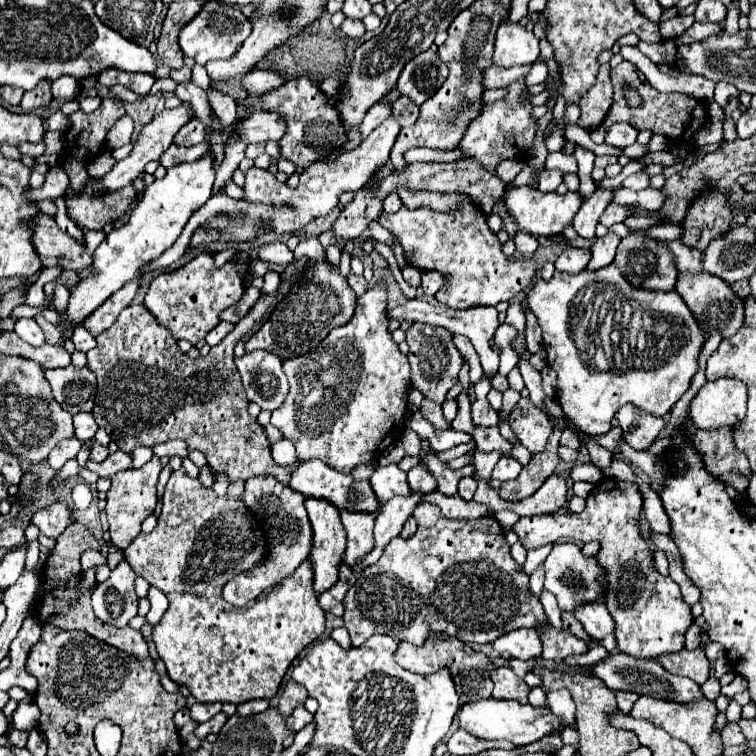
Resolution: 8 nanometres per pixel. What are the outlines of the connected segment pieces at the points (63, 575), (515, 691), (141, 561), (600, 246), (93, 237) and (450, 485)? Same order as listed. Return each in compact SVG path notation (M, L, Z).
M72 523L58 539L56 539L56 549L50 553L44 569L42 569L42 581L50 585L48 591L42 593L40 601L36 601L36 609L34 609L34 617L46 625L46 623L52 623L54 627L58 629L64 629L64 631L86 631L88 635L108 643L108 645L114 645L116 649L122 649L126 653L132 653L136 657L146 657L148 655L148 645L142 637L140 631L132 629L132 627L114 627L114 625L106 625L104 621L98 621L98 617L94 615L92 611L92 605L90 605L90 595L92 591L84 591L84 589L78 589L76 585L80 583L82 579L82 567L80 567L80 555L86 551L86 549L96 549L100 551L100 543L96 541L96 537L82 525L82 523Z
M506 665L500 669L494 669L492 681L494 681L494 691L492 691L494 699L514 699L524 705L528 703L530 687L520 677L516 677L514 671L508 669Z
M180 467L178 471L172 471L164 489L164 507L158 515L158 525L150 533L140 533L124 551L124 557L136 575L144 577L152 587L160 589L168 597L168 611L154 627L154 645L160 659L166 663L170 679L186 685L200 703L228 701L238 705L246 699L272 699L296 655L325 630L326 613L318 605L312 589L314 575L310 561L298 565L298 571L282 579L278 585L262 591L262 595L248 607L238 609L222 599L222 587L232 577L264 563L268 555L268 541L256 525L254 515L246 509L242 499L216 495L198 479L188 477Z
M608 231L604 237L596 239L596 243L592 245L592 259L588 263L588 269L600 269L606 267L614 261L614 253L616 253L616 243L620 243L620 237L614 235L612 231Z
M82 227L82 233L84 233L84 241L86 241L86 249L88 249L88 253L92 255L94 251L96 251L96 247L104 241L104 231L90 231L90 229L86 229L86 227Z
M420 449L420 459L422 463L428 467L428 471L436 477L438 481L438 491L444 493L444 495L456 495L456 485L462 477L471 476L474 472L474 467L472 465L467 465L458 469L458 471L452 471L446 467L444 461L440 461L436 457L434 451L426 451L426 449Z

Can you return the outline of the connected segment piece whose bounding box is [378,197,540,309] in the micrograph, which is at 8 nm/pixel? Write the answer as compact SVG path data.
M468 197L460 199L460 209L450 211L450 213L438 213L426 207L420 207L420 209L402 207L398 213L392 213L392 215L382 213L378 223L386 227L400 241L404 249L404 257L412 267L420 271L438 271L446 277L446 285L436 293L436 301L444 303L450 309L470 309L478 305L490 307L500 301L510 301L512 297L520 295L534 283L538 269L540 269L540 265L534 259L506 257L502 253L502 243L486 225L486 215Z

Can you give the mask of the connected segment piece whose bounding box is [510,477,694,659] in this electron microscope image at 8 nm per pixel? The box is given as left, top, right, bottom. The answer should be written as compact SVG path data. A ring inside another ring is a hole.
M616 477L600 479L586 499L586 509L578 515L554 513L538 517L520 517L520 521L510 527L526 549L536 549L546 543L556 543L560 539L574 539L580 543L598 541L598 565L606 571L606 577L598 577L604 587L604 603L616 623L614 635L618 651L656 659L662 653L674 653L684 647L684 633L692 625L694 617L690 605L684 603L680 587L656 571L654 567L654 547L642 537L638 519L642 511L642 493L636 483L622 481Z

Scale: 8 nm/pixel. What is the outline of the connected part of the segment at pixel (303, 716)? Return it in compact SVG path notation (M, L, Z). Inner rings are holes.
M300 703L300 705L296 705L296 709L292 711L292 715L288 717L288 727L294 731L294 733L298 733L300 729L304 729L310 721L312 721L312 713L308 713L306 709L304 709L304 705Z

